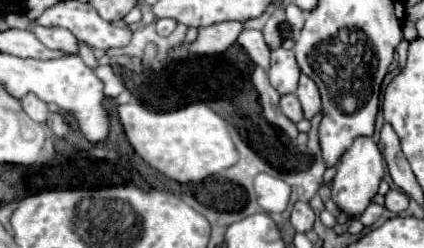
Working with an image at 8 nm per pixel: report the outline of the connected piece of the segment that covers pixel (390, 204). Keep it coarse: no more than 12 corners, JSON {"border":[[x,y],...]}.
{"border":[[388,190],[384,206],[390,212],[408,208],[408,196],[400,190]]}

